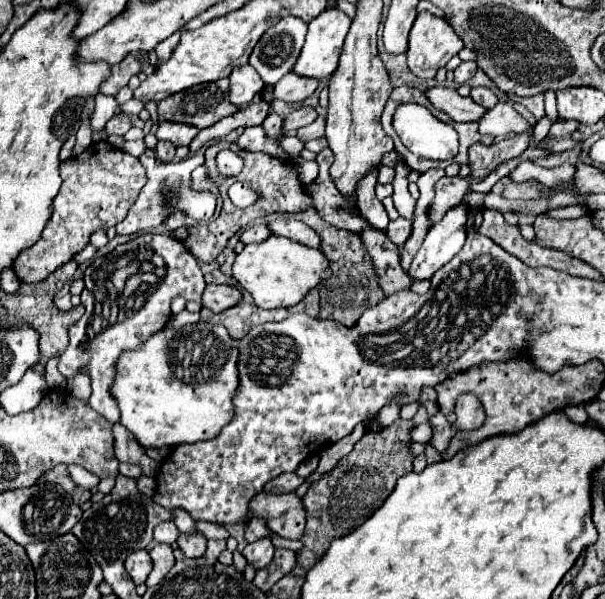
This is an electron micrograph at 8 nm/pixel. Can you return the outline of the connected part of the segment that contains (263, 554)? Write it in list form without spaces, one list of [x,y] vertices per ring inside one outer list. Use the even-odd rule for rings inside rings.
[[[261,537],[255,543],[247,543],[247,547],[243,549],[243,555],[251,565],[255,565],[255,569],[261,569],[271,563],[273,551],[275,547],[271,543],[271,537]]]

